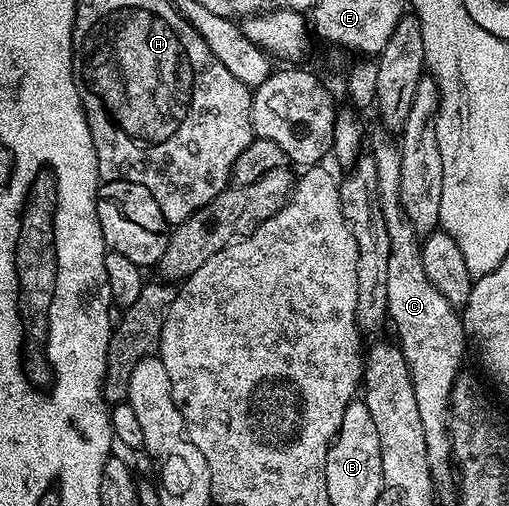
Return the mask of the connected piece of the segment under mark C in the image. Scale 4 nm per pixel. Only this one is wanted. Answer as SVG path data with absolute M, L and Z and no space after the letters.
M378 130L378 133L374 136L374 149L372 149L372 155L376 162L376 182L378 183L378 205L380 210L384 214L384 226L388 226L388 246L390 247L390 253L388 254L388 306L386 307L388 313L389 323L394 323L394 330L398 334L396 342L401 348L406 361L408 362L408 368L412 374L412 384L416 390L416 406L420 409L420 422L424 422L424 442L428 442L428 462L430 463L430 469L433 470L435 477L442 478L449 470L452 470L452 437L450 434L450 399L452 398L452 390L454 389L454 380L463 371L462 359L466 356L466 344L468 345L468 333L464 327L464 320L461 315L456 313L455 305L448 302L446 298L434 286L432 282L428 282L428 274L424 274L424 262L422 261L422 246L420 243L420 236L412 226L412 222L408 222L408 214L404 214L404 206L400 202L400 154L398 153L399 145L394 144L390 140L391 137L387 135L385 131Z

